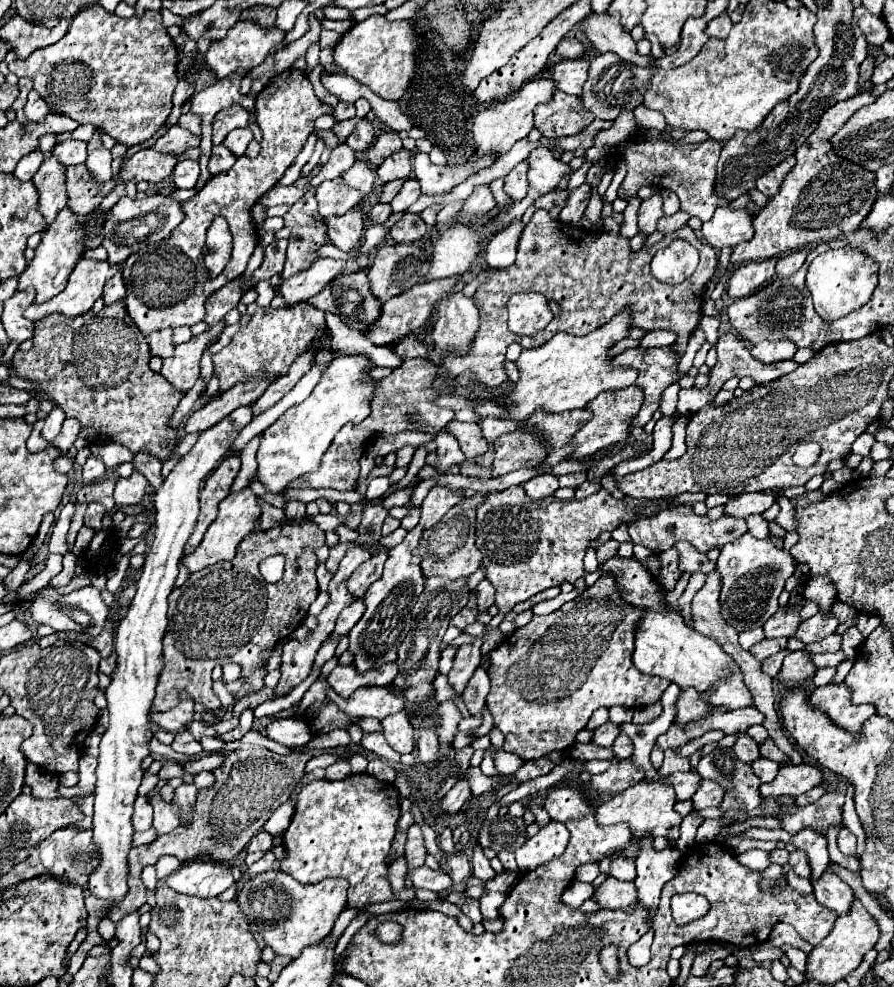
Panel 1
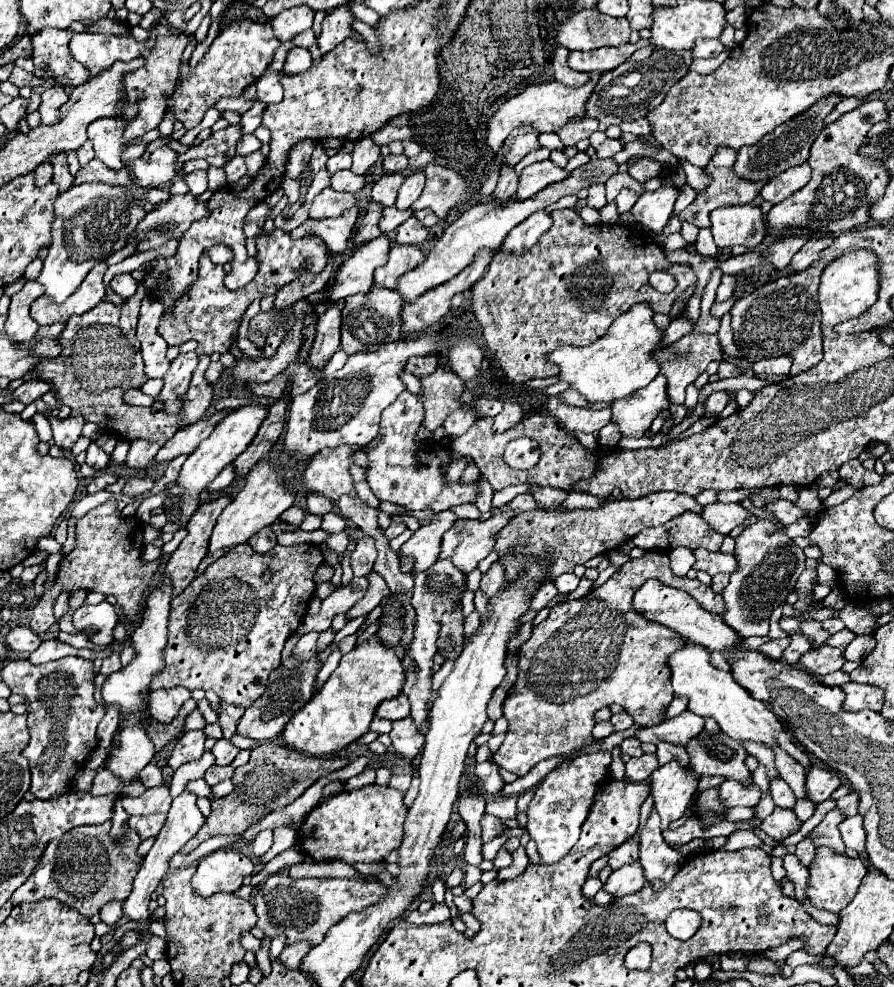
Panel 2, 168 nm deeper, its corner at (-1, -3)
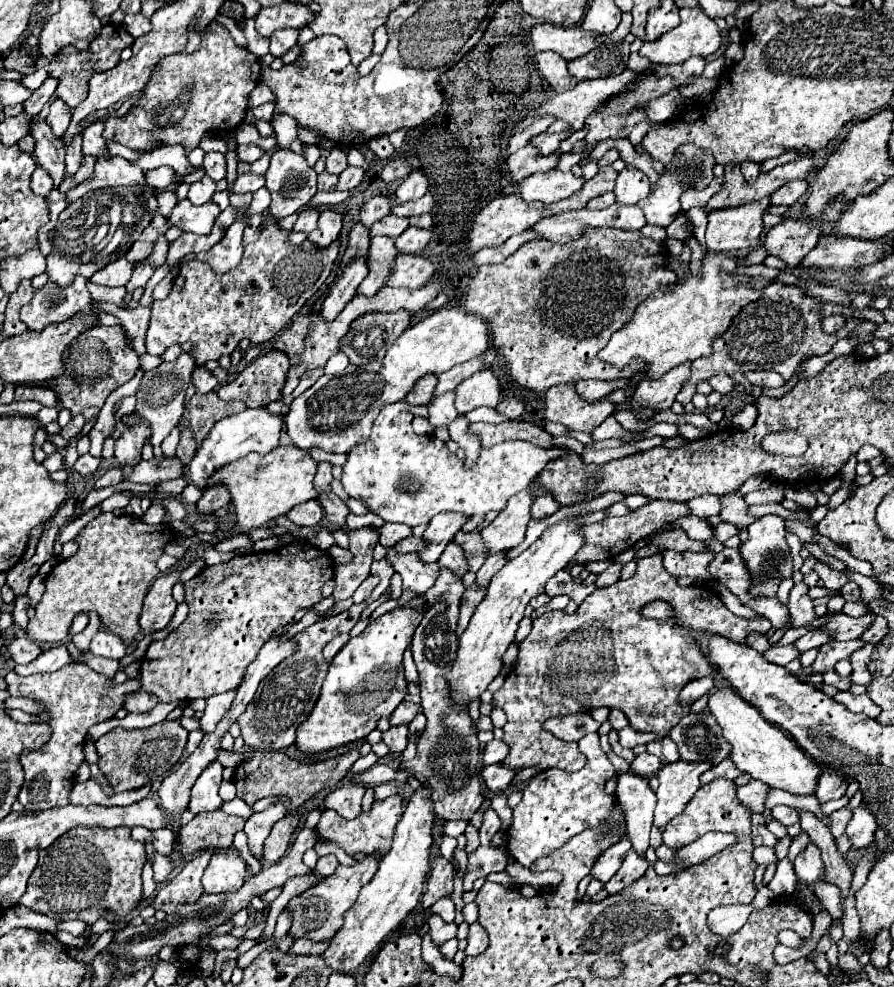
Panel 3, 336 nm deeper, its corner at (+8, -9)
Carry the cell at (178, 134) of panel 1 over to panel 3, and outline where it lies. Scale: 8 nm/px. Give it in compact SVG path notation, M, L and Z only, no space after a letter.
M97 157L93 175L89 179L85 179L83 183L79 183L77 187L69 189L65 193L65 199L67 199L67 203L73 203L75 199L83 197L85 193L89 193L93 189L123 187L123 185L131 185L131 183L145 185L143 175L145 173L137 165L125 161L123 157Z

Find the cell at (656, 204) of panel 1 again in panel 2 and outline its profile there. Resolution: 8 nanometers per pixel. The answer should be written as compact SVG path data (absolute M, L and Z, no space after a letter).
M666 185L654 193L648 191L648 193L640 195L640 199L636 201L636 205L630 211L634 221L642 223L650 231L662 231L662 227L668 223L672 211L674 211L678 193L680 193L680 189Z

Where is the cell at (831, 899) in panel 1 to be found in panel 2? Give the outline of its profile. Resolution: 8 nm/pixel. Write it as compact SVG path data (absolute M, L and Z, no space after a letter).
M818 849L808 871L810 871L810 885L806 889L806 895L812 899L814 907L828 909L832 913L840 913L844 905L848 905L848 901L856 895L864 875L868 873L860 859L850 859L846 855L832 853L832 849Z

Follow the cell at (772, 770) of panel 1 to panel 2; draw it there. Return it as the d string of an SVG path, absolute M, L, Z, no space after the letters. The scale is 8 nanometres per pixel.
M774 777L770 781L770 795L772 795L772 799L774 799L774 803L778 807L784 807L784 809L792 809L794 807L796 797L794 797L792 789L786 785L786 781L782 777Z

